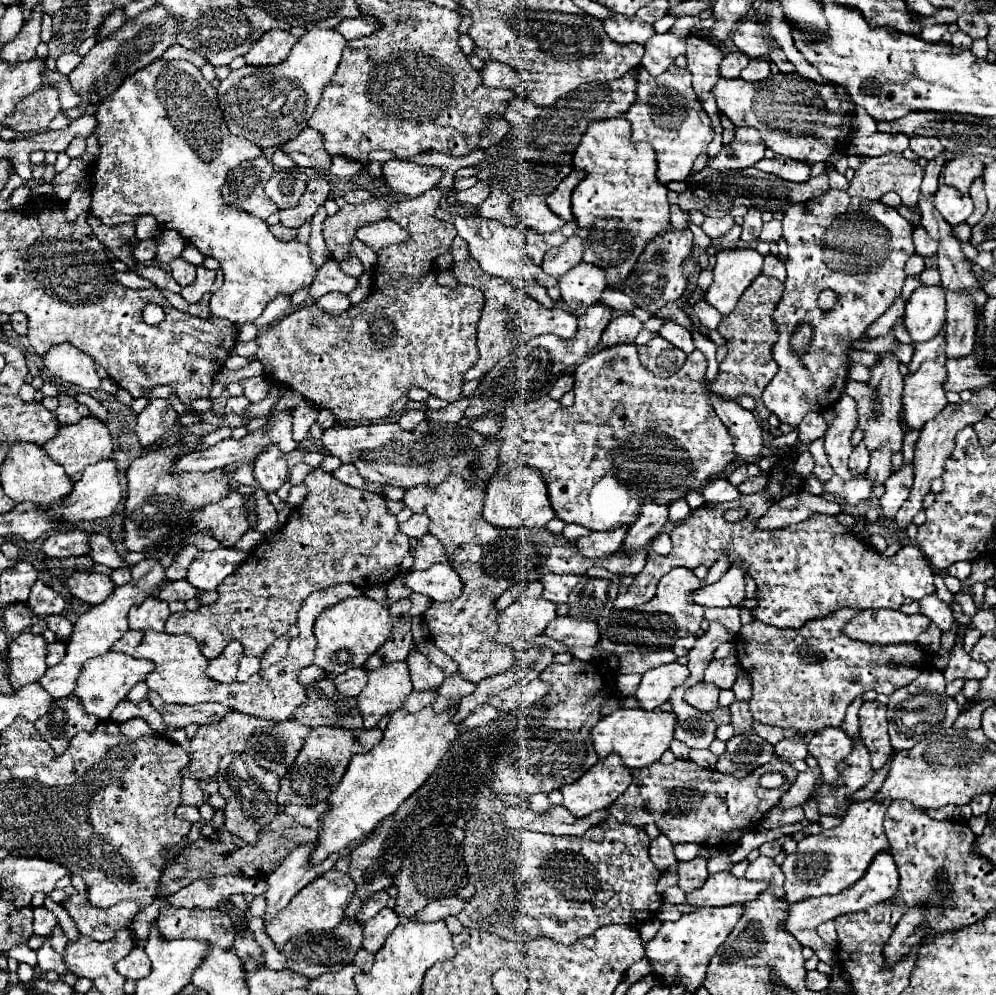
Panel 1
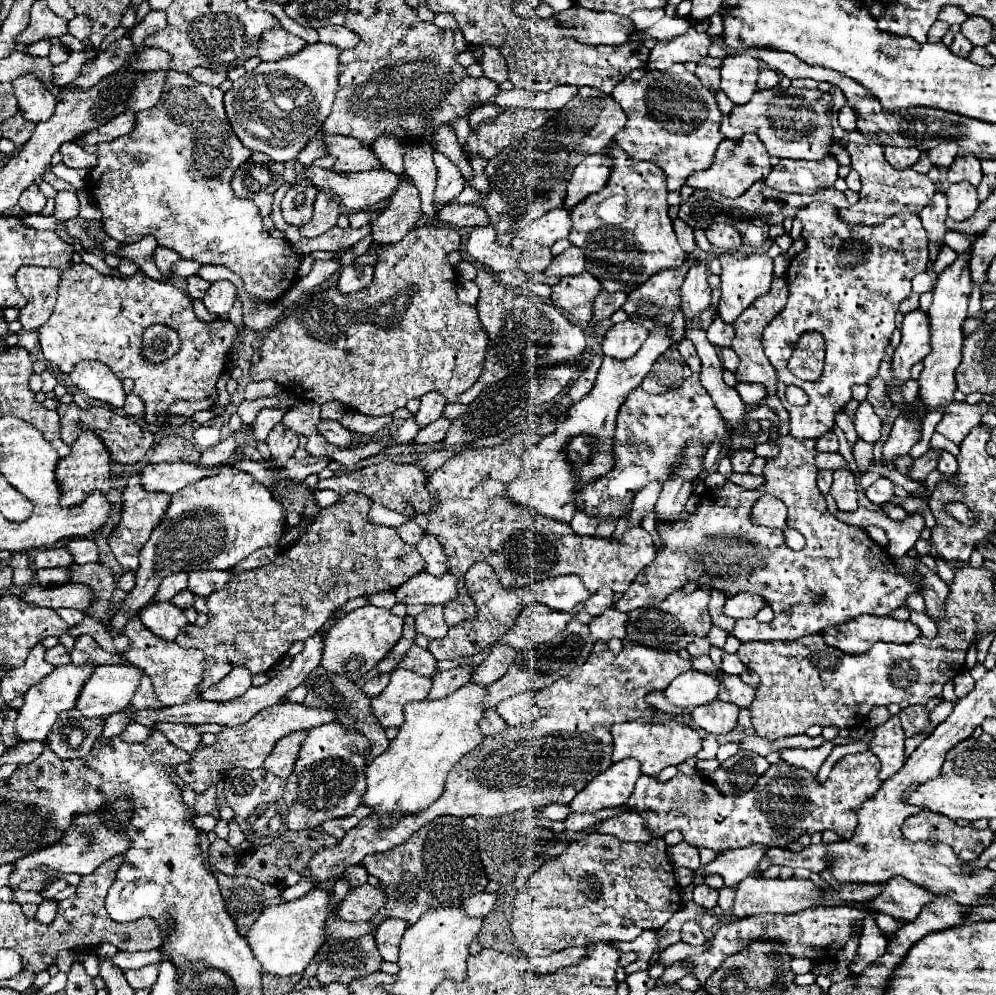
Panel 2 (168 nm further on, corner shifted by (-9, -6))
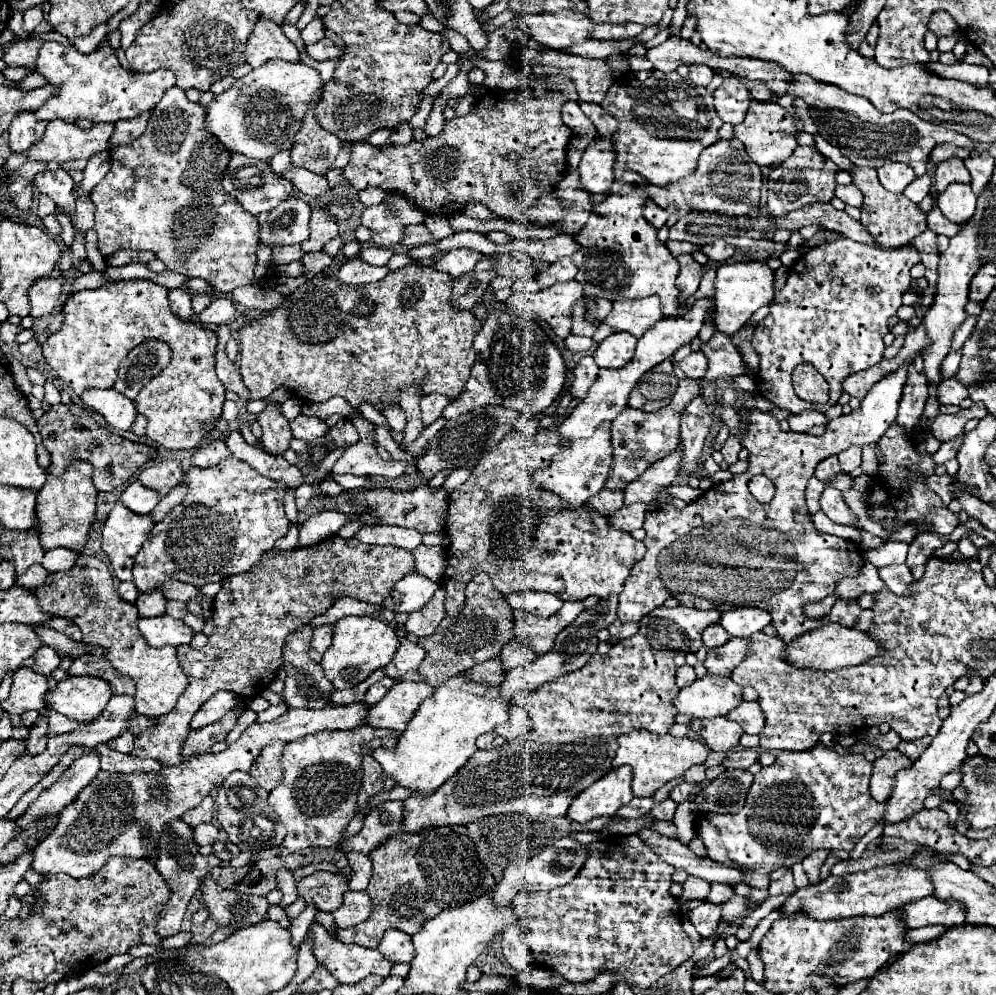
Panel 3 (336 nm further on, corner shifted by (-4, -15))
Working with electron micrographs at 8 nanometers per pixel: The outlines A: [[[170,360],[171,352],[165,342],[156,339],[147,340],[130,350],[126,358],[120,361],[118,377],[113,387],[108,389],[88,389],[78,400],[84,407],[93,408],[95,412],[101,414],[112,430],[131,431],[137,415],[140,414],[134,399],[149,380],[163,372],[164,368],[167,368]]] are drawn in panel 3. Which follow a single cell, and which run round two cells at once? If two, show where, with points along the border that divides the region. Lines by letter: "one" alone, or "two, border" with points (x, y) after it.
A: two, border (112, 388), (123, 394), (133, 399)

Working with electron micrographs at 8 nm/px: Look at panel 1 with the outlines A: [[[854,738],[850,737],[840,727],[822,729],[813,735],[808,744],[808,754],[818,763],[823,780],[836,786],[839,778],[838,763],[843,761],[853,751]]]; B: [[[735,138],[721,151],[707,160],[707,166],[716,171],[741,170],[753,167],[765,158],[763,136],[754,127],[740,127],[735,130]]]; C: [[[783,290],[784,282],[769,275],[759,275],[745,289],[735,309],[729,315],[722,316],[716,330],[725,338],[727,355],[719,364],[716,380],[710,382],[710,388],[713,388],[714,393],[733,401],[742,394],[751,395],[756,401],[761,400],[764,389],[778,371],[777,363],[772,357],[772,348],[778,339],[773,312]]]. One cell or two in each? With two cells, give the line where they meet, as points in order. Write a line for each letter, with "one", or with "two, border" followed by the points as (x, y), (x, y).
A: one
B: one
C: one

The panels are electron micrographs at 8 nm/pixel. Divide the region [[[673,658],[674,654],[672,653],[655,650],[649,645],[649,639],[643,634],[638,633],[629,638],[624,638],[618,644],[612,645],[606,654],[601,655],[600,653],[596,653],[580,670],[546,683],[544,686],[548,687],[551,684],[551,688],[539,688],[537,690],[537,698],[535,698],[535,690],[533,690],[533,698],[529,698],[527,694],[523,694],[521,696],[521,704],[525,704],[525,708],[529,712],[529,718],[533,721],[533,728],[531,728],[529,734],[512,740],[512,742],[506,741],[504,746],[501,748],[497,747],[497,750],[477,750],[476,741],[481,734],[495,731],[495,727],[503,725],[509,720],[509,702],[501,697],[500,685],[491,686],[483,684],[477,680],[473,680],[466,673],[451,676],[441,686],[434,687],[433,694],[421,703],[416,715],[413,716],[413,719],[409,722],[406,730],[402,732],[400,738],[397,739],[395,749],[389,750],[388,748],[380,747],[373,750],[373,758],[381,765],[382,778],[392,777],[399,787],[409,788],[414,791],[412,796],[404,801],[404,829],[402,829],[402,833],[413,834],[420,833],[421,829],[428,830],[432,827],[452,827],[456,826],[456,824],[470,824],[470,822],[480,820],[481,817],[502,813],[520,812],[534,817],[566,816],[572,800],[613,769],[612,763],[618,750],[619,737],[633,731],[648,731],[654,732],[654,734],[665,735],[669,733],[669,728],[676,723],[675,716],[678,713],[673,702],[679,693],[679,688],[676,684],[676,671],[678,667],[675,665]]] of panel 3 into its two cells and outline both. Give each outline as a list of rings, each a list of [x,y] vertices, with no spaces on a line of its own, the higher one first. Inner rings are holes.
[[[638,633],[629,638],[624,638],[624,640],[619,641],[618,644],[612,645],[609,652],[604,655],[596,653],[580,670],[576,670],[576,672],[571,672],[570,674],[546,683],[544,686],[548,687],[549,684],[551,684],[551,688],[539,688],[539,690],[537,690],[537,698],[535,698],[535,690],[533,690],[533,698],[529,698],[527,694],[523,694],[523,696],[521,696],[521,704],[525,704],[525,708],[527,708],[527,712],[529,712],[529,718],[533,721],[531,732],[525,734],[525,736],[521,736],[521,738],[512,740],[512,742],[506,741],[504,746],[501,748],[497,747],[497,750],[477,750],[477,752],[473,754],[473,757],[469,759],[468,763],[465,763],[465,766],[461,768],[461,771],[457,771],[452,779],[447,780],[433,793],[424,795],[422,792],[413,792],[412,796],[404,801],[404,829],[402,829],[402,833],[413,834],[420,833],[421,829],[428,830],[432,827],[452,827],[456,826],[456,824],[470,824],[470,822],[480,820],[481,817],[502,813],[520,812],[534,817],[566,816],[572,800],[613,769],[612,763],[618,750],[619,737],[633,731],[648,731],[654,732],[654,734],[665,735],[669,733],[669,728],[676,723],[675,716],[677,716],[678,713],[673,702],[679,693],[679,688],[676,684],[676,671],[678,667],[675,665],[673,658],[674,654],[672,653],[655,650],[649,645],[649,639],[645,635]]]
[[[466,673],[451,676],[421,703],[395,749],[380,747],[372,756],[381,765],[382,778],[392,777],[399,787],[428,795],[461,771],[477,752],[478,736],[508,722],[509,714],[509,702],[501,697],[500,685],[483,684]]]

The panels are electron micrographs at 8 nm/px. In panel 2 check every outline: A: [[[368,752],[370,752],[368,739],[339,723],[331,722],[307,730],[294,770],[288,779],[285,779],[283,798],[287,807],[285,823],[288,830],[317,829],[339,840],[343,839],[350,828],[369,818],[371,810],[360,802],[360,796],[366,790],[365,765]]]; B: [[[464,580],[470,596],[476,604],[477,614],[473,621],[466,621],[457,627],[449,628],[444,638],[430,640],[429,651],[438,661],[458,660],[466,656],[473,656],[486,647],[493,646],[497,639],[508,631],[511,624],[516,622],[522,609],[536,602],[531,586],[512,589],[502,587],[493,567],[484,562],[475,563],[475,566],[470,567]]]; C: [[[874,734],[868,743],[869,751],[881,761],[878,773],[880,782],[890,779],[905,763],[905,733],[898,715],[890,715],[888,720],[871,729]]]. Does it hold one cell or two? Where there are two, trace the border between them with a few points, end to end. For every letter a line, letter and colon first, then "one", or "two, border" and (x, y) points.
A: two, border (360, 803), (349, 814), (329, 818), (323, 821), (317, 828)
B: one
C: one

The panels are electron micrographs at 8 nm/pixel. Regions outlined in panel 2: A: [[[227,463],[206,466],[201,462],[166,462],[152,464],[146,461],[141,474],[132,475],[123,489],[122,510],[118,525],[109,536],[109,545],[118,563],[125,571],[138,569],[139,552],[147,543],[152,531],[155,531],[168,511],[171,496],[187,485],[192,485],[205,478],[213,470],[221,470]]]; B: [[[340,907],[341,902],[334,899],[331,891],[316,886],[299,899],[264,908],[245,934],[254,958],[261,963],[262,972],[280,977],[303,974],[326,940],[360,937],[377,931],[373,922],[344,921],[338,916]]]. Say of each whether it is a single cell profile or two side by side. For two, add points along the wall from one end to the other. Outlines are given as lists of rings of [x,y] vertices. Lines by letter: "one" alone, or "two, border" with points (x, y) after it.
A: two, border (141, 473), (141, 483), (148, 490), (162, 491), (170, 496)
B: two, border (337, 916), (330, 916), (325, 923), (325, 936), (327, 939)

